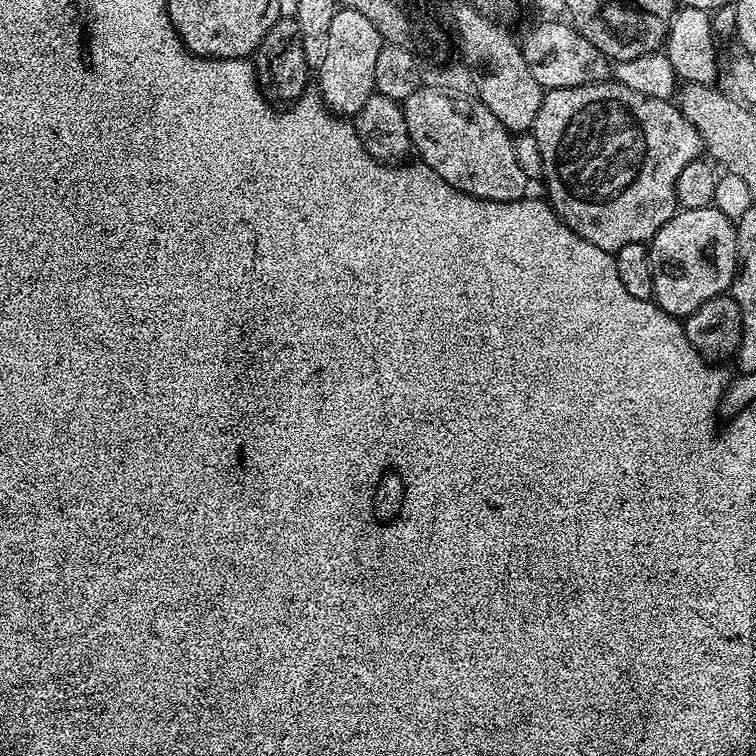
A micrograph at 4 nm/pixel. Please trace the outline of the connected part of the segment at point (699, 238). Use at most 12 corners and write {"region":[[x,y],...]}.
{"region":[[715,206],[652,235],[652,300],[687,318],[736,276],[736,226]]}

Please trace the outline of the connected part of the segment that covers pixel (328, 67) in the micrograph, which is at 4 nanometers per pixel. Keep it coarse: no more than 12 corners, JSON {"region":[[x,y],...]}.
{"region":[[340,8],[318,94],[355,118],[376,92],[374,22]]}

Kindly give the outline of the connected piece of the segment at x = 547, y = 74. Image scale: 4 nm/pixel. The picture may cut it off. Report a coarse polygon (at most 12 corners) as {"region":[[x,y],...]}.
{"region":[[540,18],[518,40],[545,90],[603,84],[614,68],[571,23]]}

